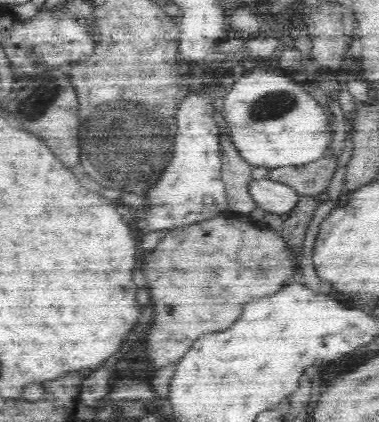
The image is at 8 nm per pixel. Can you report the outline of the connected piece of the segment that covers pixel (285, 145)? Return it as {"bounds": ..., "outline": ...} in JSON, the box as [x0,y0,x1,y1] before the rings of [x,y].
{"bounds":[222,65,331,168],"outline":[[[261,65],[249,71],[241,69],[236,71],[233,86],[224,97],[222,116],[227,123],[231,141],[243,159],[252,166],[275,168],[315,161],[323,155],[327,139],[331,138],[325,110],[317,105],[313,97],[303,92],[295,81],[287,78],[284,72],[278,69],[267,69]]]}

